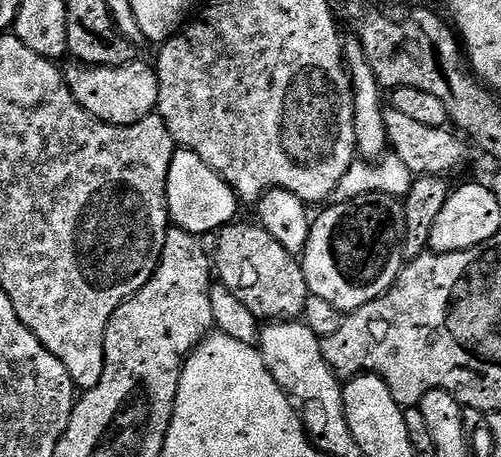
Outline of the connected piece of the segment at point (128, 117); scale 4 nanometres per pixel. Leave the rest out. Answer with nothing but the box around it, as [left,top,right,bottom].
[66,62,158,128]

